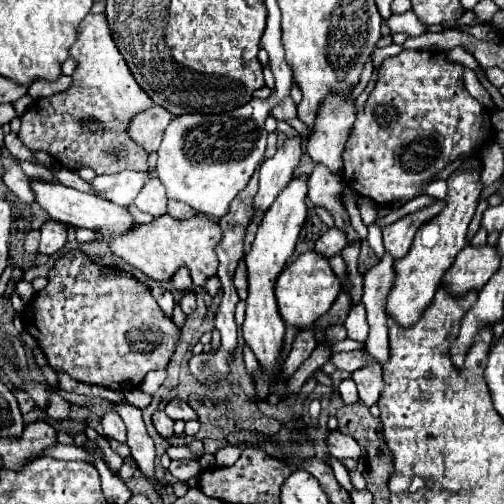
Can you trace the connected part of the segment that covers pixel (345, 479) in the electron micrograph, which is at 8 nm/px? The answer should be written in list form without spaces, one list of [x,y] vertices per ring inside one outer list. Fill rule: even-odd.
[[[330,458],[330,460],[328,460],[328,464],[334,468],[334,476],[336,476],[336,480],[340,482],[340,486],[342,486],[344,490],[352,492],[352,490],[354,490],[354,486],[352,486],[352,482],[350,482],[350,474],[348,474],[348,470],[340,464],[340,460]]]

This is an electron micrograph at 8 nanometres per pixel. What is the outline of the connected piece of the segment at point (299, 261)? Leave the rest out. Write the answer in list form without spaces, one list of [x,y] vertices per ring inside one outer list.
[[[304,252],[292,264],[288,264],[276,280],[276,302],[282,320],[294,328],[306,328],[326,314],[340,292],[340,282],[334,276],[328,258],[318,252]]]

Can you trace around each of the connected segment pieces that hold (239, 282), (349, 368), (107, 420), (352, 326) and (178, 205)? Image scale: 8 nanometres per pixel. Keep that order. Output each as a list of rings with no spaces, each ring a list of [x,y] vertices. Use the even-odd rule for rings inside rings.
[[[240,260],[238,268],[236,268],[236,274],[234,274],[234,286],[238,290],[238,296],[244,300],[246,292],[248,292],[248,274],[246,274],[246,264],[242,260]]]
[[[356,350],[356,352],[338,352],[330,356],[330,362],[338,368],[338,370],[346,370],[346,372],[354,372],[366,364],[370,364],[374,358],[364,352],[364,350]]]
[[[108,408],[104,412],[104,416],[102,416],[102,428],[104,428],[104,436],[120,440],[120,442],[126,442],[126,426],[124,426],[124,422],[118,416],[116,410]]]
[[[356,304],[352,306],[346,322],[344,322],[346,330],[348,330],[348,338],[352,340],[366,340],[368,338],[368,322],[366,322],[366,308],[364,304]]]
[[[168,200],[168,214],[170,216],[174,216],[174,218],[180,218],[180,220],[184,220],[184,218],[190,218],[190,216],[194,216],[196,212],[188,206],[188,204],[184,204],[184,202],[176,202],[176,200]]]

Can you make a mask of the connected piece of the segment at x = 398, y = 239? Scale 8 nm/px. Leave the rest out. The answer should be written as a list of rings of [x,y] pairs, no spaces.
[[[438,200],[436,204],[432,204],[430,208],[424,208],[424,210],[418,210],[410,216],[404,216],[400,220],[396,220],[394,224],[390,226],[384,226],[384,248],[386,252],[398,260],[402,256],[406,256],[406,252],[410,250],[410,244],[412,244],[412,238],[416,234],[416,230],[428,222],[432,216],[440,214],[446,205],[445,200]]]

